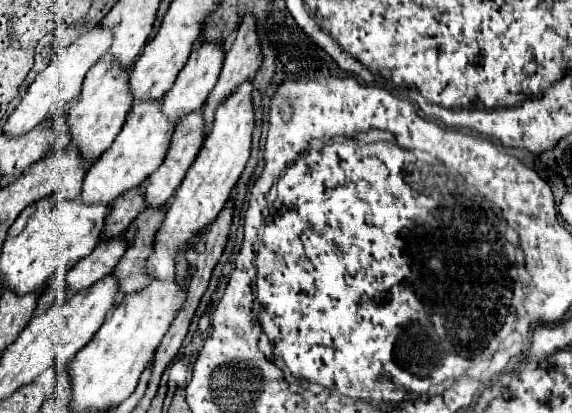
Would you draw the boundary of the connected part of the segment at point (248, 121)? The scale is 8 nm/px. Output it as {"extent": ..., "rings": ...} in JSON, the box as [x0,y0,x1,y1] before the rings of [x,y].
{"extent":[146,81,254,281],"rings":[[[246,81],[216,109],[214,125],[210,127],[204,145],[196,157],[196,161],[190,165],[184,181],[176,189],[174,197],[166,205],[164,221],[156,233],[152,255],[146,259],[146,273],[150,279],[156,281],[174,281],[176,279],[176,255],[184,251],[184,247],[190,243],[192,237],[196,237],[198,231],[208,227],[220,211],[224,209],[232,187],[236,185],[238,177],[242,175],[246,161],[250,157],[250,143],[252,143],[252,129],[254,129],[254,113],[252,113],[252,99],[250,99],[252,85]]]}

